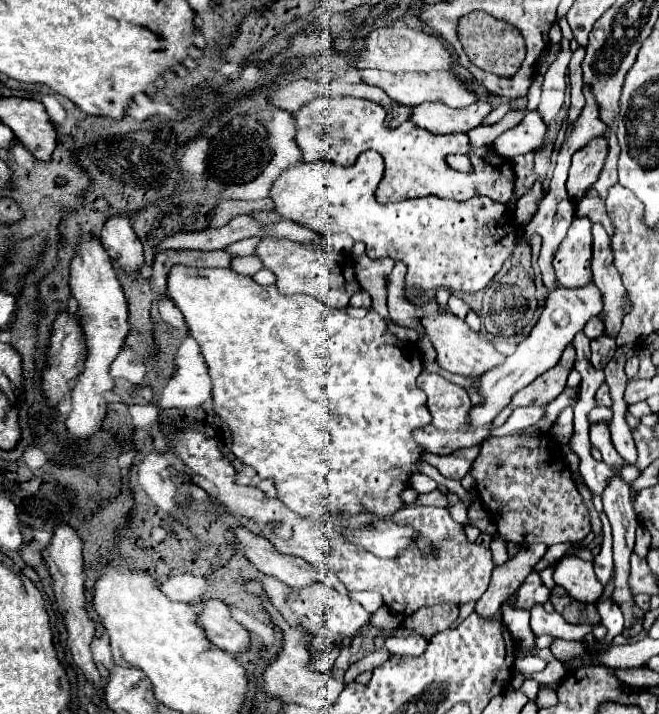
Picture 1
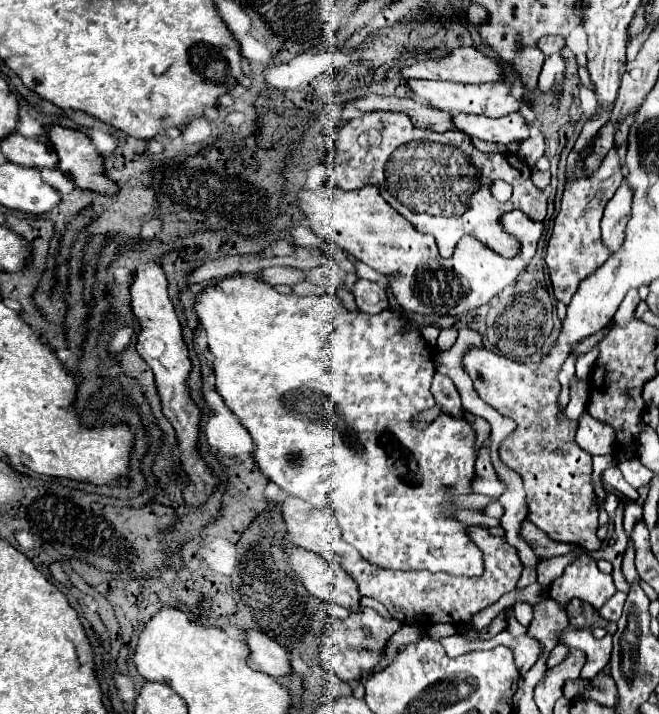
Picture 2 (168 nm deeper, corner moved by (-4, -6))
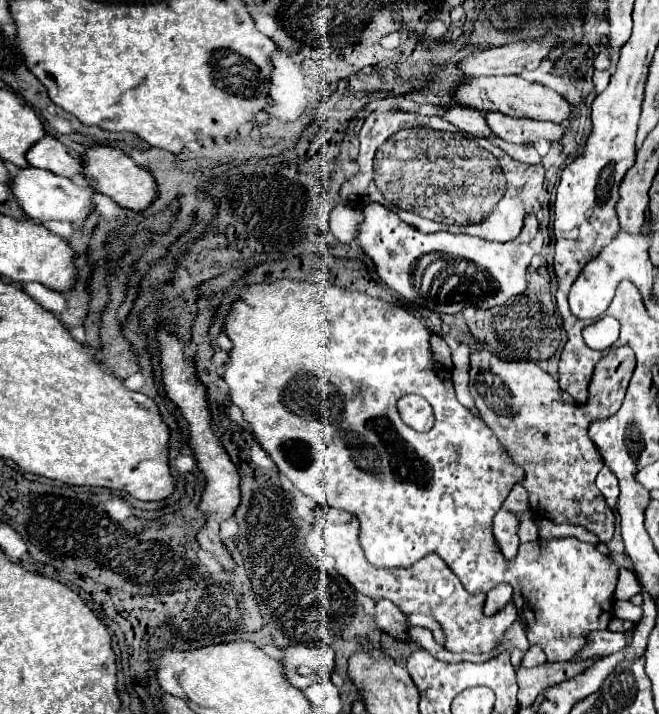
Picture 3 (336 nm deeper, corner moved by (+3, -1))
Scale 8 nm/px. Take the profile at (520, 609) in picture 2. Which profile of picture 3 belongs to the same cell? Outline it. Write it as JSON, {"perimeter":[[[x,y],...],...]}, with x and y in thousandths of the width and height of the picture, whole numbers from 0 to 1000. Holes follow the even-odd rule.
{"perimeter":[[[480,711],[480,737],[492,751],[492,773],[507,782],[510,798],[552,835],[595,840],[610,857],[659,863],[677,885],[677,908],[683,913],[744,913],[765,882],[783,868],[786,856],[780,846],[768,846],[750,863],[734,863],[731,849],[737,832],[710,832],[692,804],[662,779],[631,787],[622,796],[568,796],[555,787],[543,762],[543,728],[513,711]]]}

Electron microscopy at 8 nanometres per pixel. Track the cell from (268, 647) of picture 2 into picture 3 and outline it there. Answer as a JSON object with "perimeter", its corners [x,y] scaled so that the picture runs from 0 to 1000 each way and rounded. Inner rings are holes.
{"perimeter":[[[434,905],[428,910],[428,938],[434,952],[449,964],[464,964],[480,952],[498,950],[507,941],[507,913],[498,905],[464,908]]]}

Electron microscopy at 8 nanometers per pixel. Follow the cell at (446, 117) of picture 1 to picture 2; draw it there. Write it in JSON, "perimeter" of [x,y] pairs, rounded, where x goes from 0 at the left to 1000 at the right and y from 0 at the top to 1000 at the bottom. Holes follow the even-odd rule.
{"perimeter":[[[697,158],[687,164],[687,175],[690,181],[709,186],[712,192],[760,203],[772,203],[778,197],[797,197],[803,192],[800,169],[788,158],[769,161],[763,167],[739,167],[733,161]]]}

